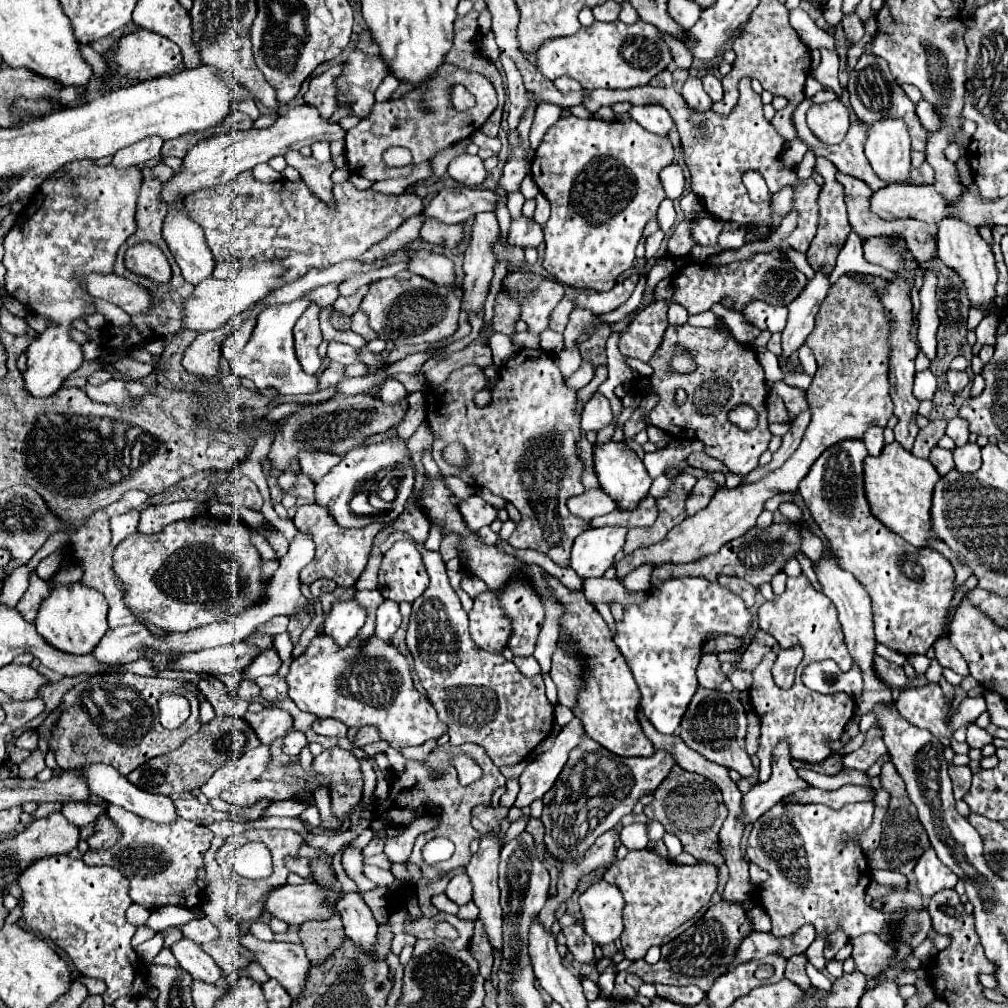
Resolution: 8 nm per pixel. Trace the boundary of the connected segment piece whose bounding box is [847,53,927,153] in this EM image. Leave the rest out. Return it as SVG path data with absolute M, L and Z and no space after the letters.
M863 53L861 59L857 61L857 65L849 73L847 91L849 91L851 107L853 107L853 111L855 111L859 121L871 123L871 121L887 119L887 117L903 117L907 121L907 127L909 127L909 133L911 133L911 149L925 153L927 131L923 129L923 125L921 125L921 121L919 121L919 117L915 113L915 103L911 103L909 97L905 95L905 91L897 85L895 77L889 71L887 61L883 61L877 55Z

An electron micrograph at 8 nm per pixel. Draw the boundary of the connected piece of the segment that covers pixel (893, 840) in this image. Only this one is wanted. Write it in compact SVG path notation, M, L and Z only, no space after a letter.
M891 761L881 767L881 781L883 781L883 787L891 791L891 801L889 801L887 817L883 819L883 833L881 833L879 849L875 849L867 857L867 861L869 861L871 869L897 871L897 873L903 873L905 877L909 877L913 873L915 863L919 861L919 857L929 847L929 839L927 839L927 833L925 833L925 829L923 829L923 825L921 825L919 817L917 817L915 805L909 801L909 795L905 791L905 783L899 777L899 773L897 773L897 769L893 767Z

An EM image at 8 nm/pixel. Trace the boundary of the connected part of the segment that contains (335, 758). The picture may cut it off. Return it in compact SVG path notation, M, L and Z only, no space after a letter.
M333 747L317 755L313 767L319 775L329 779L333 811L343 819L345 813L363 797L363 773L357 757L351 751Z

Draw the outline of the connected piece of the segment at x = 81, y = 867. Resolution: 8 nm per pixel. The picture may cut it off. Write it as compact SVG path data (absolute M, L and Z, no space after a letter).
M51 855L43 859L35 859L29 867L25 867L17 879L23 889L23 919L27 925L53 939L55 945L67 951L73 959L75 967L81 975L101 979L107 983L107 991L103 993L103 1001L111 1005L121 995L141 995L145 991L145 967L131 947L131 937L137 927L127 923L125 909L131 905L127 897L127 879L123 873L111 867L91 867L85 865L83 859L75 859L69 855Z

